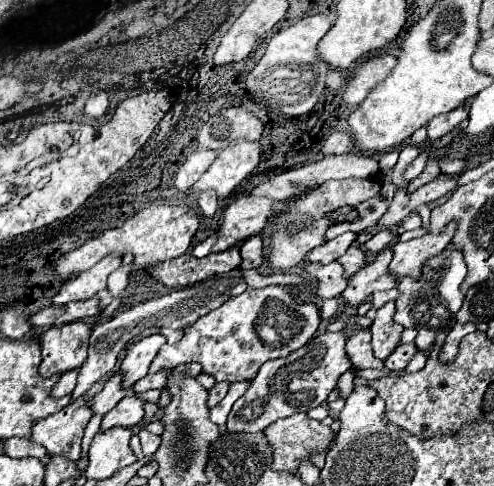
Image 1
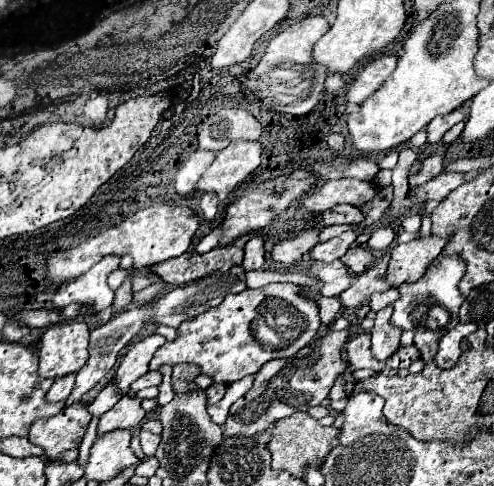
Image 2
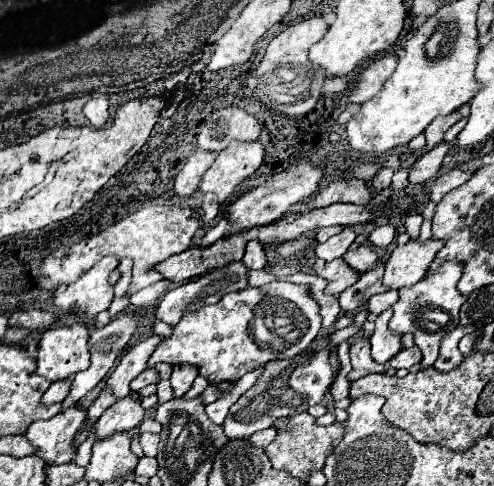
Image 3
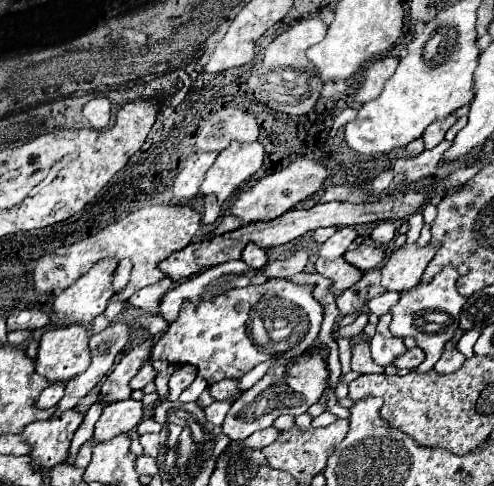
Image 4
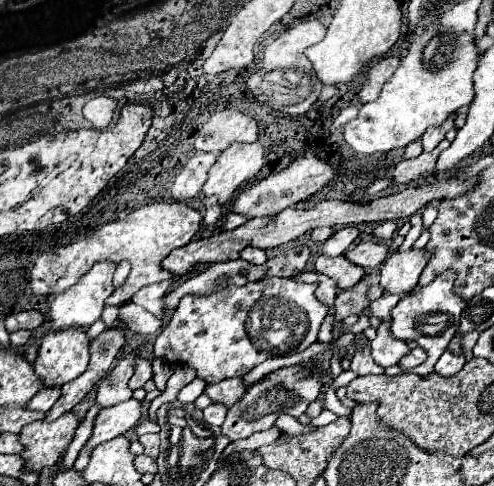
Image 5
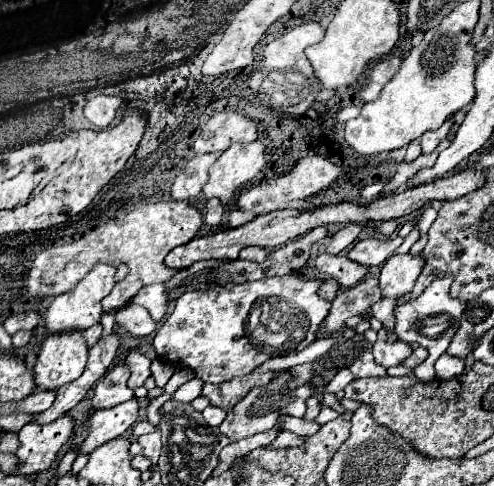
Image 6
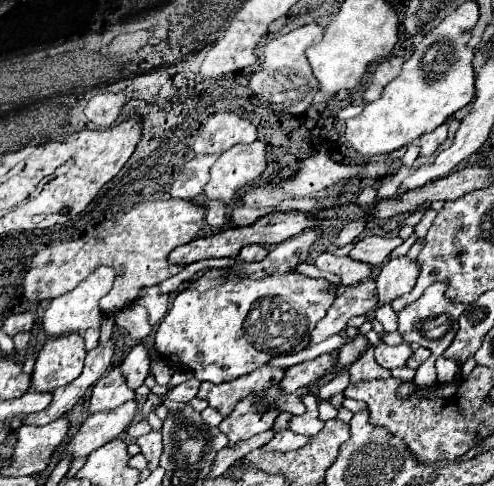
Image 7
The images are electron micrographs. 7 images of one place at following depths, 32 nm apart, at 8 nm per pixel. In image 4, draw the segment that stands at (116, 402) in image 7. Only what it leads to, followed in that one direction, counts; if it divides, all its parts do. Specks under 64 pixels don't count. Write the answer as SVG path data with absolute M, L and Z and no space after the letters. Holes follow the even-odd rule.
M142 342L138 344L134 350L130 350L118 364L116 368L104 378L102 388L100 388L100 400L106 404L114 404L120 400L130 398L132 390L128 386L128 382L132 380L132 376L140 370L140 364L148 358L150 354L150 346L152 342Z

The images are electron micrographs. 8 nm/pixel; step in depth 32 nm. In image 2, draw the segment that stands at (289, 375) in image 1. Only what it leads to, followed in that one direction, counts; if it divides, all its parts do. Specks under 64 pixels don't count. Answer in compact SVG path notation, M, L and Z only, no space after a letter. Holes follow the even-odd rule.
M350 330L328 332L312 340L308 348L302 348L292 358L266 362L260 368L254 386L232 404L232 414L224 424L224 436L254 436L256 432L270 428L280 418L288 418L296 412L306 412L310 406L320 404L330 394L336 376L346 368L340 358L340 348L350 338L350 334Z

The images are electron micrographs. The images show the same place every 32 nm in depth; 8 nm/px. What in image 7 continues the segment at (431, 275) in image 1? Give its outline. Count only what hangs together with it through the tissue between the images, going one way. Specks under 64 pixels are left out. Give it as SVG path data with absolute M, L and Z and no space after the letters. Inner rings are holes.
M436 282L436 284L432 284L414 304L410 304L410 306L404 308L402 312L398 312L398 330L404 334L404 340L406 340L408 344L416 342L416 344L420 344L420 346L432 350L431 357L415 371L413 382L416 384L416 388L420 388L420 390L430 388L430 386L436 384L435 362L437 358L442 356L442 352L452 344L454 334L456 334L458 318L460 318L460 314L464 312L464 306L460 306L460 304L450 304L450 302L444 298L444 290L446 290L446 282Z

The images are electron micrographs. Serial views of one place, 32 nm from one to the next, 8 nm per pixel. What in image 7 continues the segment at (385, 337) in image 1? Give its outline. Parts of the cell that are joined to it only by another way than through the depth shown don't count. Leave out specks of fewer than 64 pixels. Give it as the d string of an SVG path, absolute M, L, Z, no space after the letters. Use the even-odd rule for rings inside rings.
M384 342L376 346L376 362L380 362L384 368L392 370L392 368L406 368L408 358L412 356L412 350L408 344L400 344L400 346L386 346Z

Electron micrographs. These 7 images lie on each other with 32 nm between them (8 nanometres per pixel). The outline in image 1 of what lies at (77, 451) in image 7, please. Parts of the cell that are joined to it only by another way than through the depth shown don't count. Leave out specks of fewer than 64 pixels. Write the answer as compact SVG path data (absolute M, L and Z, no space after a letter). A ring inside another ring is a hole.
M138 396L122 398L108 414L104 414L102 424L100 424L100 432L106 432L106 430L110 430L114 426L132 428L132 426L140 424L140 420L144 418L142 404L144 404L144 400L140 400Z

